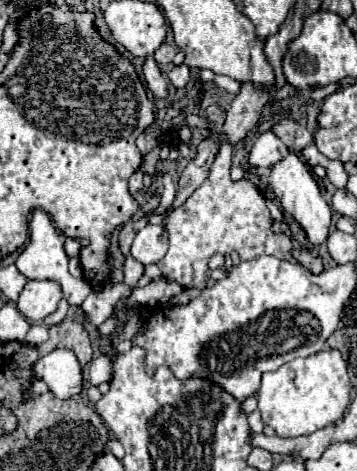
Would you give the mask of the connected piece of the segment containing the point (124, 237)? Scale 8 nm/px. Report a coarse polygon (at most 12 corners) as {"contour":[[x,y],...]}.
{"contour":[[150,216],[130,220],[122,226],[118,234],[118,248],[128,256],[128,248],[136,232],[150,224]]}

